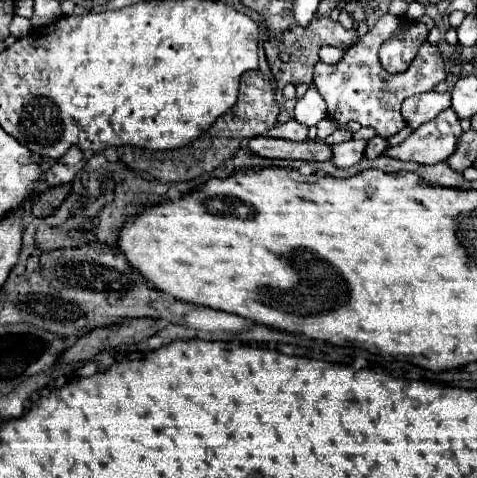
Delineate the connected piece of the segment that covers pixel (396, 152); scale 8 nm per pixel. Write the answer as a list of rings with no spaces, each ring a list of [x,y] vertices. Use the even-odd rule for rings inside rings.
[[[444,109],[434,121],[424,123],[420,129],[412,131],[404,143],[388,147],[384,155],[400,161],[434,165],[446,161],[454,153],[460,133],[460,119],[452,109]]]

